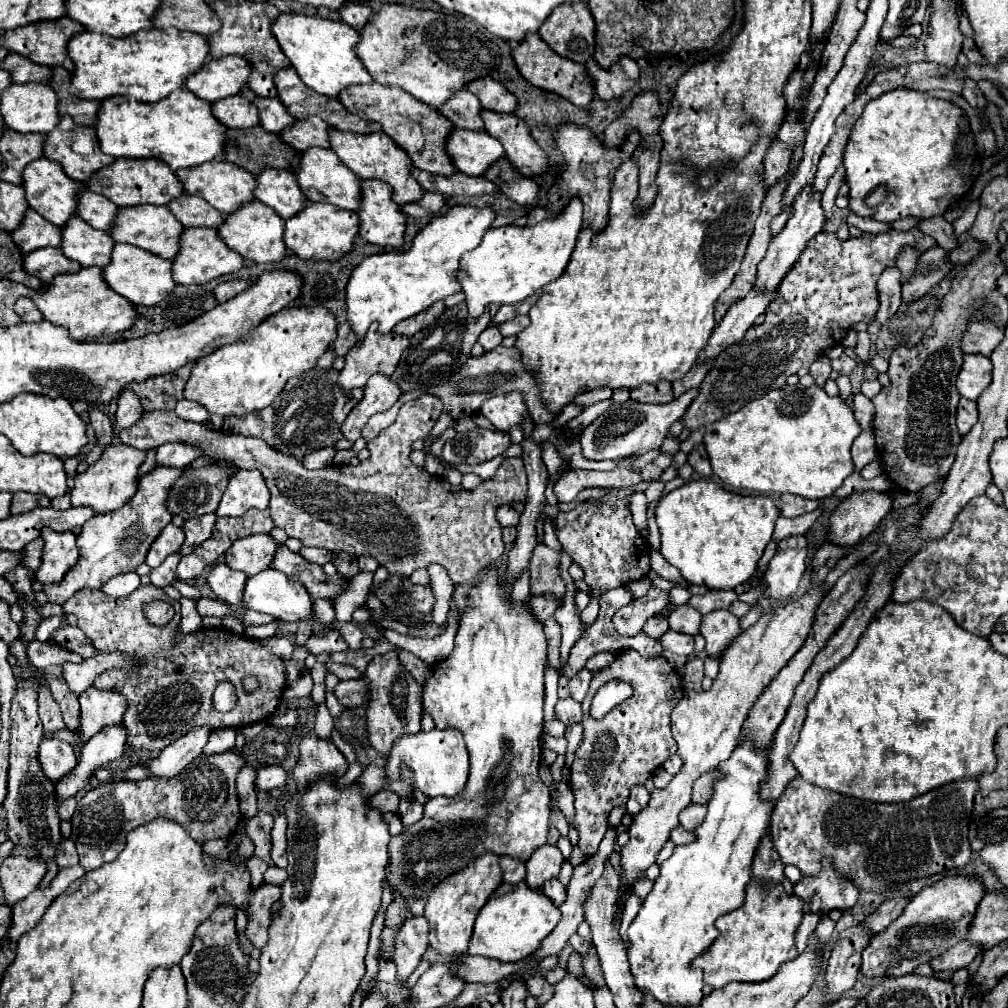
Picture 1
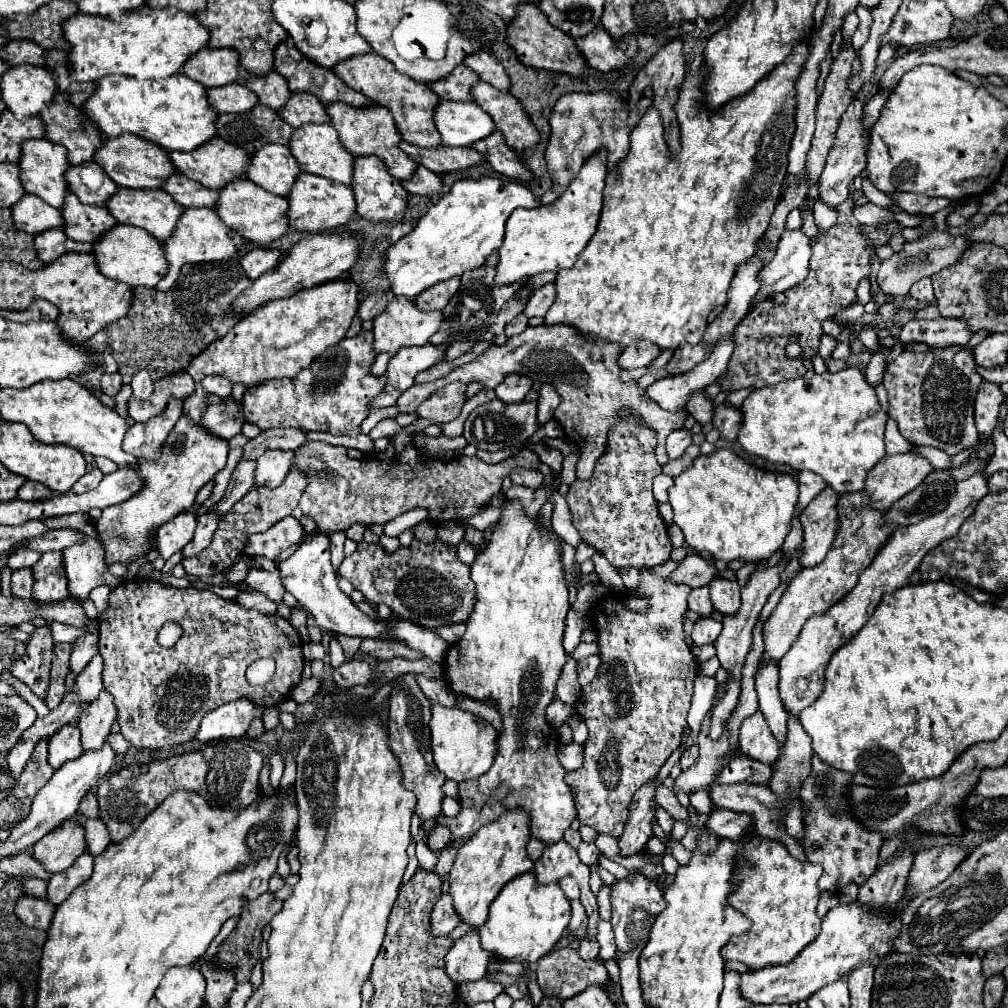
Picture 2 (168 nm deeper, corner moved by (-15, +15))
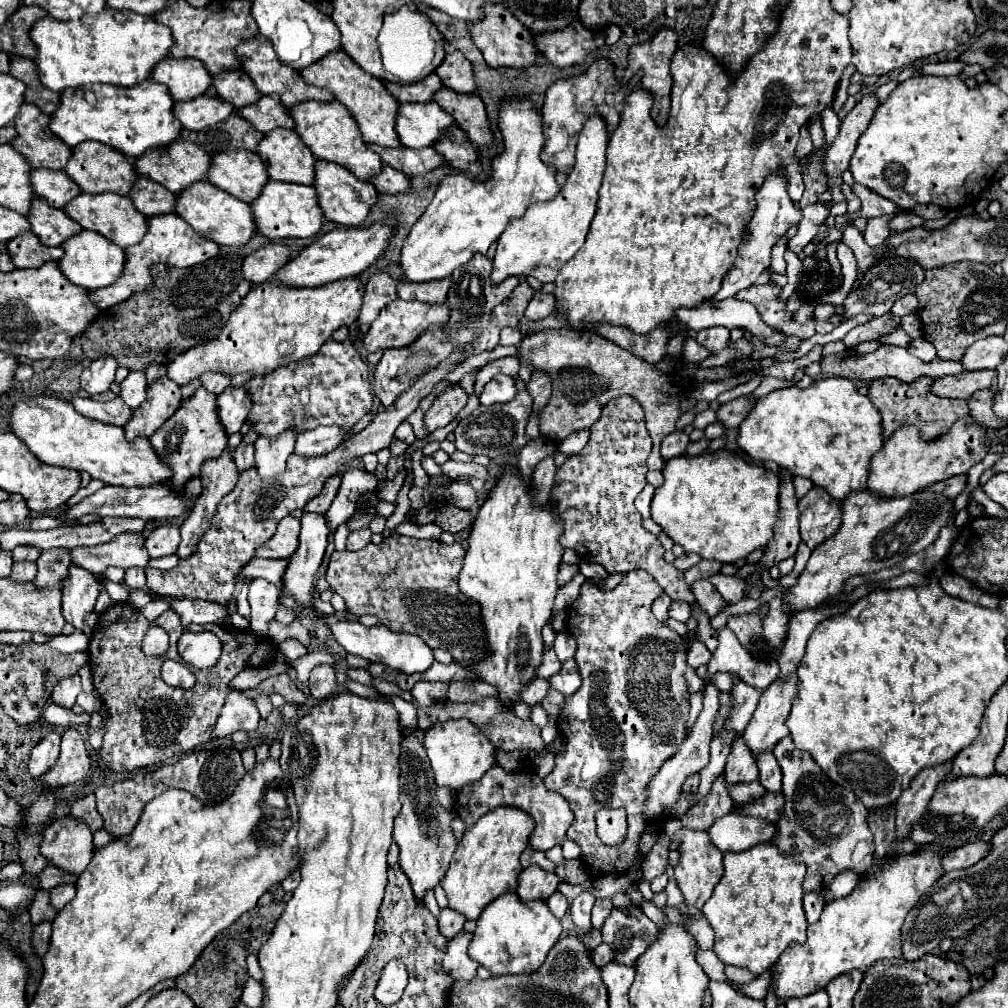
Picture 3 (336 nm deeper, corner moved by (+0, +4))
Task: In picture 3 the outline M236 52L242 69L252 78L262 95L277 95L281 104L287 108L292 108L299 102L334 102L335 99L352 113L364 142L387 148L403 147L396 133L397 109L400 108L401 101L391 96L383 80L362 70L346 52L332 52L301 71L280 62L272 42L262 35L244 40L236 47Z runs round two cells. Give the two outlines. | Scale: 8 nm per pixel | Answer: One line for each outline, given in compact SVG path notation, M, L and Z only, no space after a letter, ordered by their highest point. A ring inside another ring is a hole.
M258 35L251 39L244 40L242 44L236 47L236 52L239 61L242 64L242 69L252 78L253 84L258 88L262 95L277 95L281 104L285 104L287 108L296 106L299 102L310 100L320 102L334 102L334 95L327 88L317 88L307 84L300 71L289 68L283 62L278 60L272 42L265 36Z
M332 52L308 68L303 68L300 74L307 84L327 88L336 101L344 104L358 123L364 142L387 148L403 147L396 133L397 109L401 101L391 96L383 80L362 70L346 52Z

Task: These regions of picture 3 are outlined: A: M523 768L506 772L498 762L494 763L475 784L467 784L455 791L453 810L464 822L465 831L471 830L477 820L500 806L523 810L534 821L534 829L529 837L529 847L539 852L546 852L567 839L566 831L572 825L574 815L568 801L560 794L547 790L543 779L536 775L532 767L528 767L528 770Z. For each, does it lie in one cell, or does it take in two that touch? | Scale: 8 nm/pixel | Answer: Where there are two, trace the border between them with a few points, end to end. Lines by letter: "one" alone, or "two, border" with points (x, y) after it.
A: one

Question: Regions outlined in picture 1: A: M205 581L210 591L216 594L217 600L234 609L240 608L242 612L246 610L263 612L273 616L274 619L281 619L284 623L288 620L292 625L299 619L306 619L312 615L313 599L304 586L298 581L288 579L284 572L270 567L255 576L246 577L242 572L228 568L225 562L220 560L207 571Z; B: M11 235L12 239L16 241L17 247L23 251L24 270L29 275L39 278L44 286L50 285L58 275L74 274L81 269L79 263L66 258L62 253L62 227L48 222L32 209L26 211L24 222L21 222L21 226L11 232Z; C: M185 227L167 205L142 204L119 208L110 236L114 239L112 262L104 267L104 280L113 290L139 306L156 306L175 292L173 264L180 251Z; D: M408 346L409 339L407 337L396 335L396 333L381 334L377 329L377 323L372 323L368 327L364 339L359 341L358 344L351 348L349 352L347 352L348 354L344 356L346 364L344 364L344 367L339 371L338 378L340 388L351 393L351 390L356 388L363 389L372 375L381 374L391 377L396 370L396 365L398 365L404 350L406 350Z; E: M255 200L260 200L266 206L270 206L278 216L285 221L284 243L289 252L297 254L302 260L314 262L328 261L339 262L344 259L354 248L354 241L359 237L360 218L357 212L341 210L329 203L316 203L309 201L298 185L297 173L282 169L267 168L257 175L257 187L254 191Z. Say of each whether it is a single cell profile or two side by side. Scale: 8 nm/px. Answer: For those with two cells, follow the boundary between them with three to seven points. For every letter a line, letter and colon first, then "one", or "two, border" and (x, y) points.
A: two, border (247, 577), (240, 593), (240, 607)
B: two, border (60, 247), (39, 247), (24, 256)
C: two, border (115, 243), (131, 243), (171, 261)
D: one
E: two, border (309, 201), (301, 211), (285, 221)

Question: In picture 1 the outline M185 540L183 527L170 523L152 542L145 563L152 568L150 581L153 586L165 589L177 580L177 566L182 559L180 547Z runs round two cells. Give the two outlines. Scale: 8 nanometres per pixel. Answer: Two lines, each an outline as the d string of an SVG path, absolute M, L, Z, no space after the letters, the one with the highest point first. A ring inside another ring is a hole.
M172 523L168 524L150 545L145 563L152 569L157 568L164 563L165 558L179 553L184 540L183 527L180 528Z
M174 553L164 559L164 563L150 572L150 581L153 586L165 589L173 585L177 580L177 566L180 563L182 556L179 553Z

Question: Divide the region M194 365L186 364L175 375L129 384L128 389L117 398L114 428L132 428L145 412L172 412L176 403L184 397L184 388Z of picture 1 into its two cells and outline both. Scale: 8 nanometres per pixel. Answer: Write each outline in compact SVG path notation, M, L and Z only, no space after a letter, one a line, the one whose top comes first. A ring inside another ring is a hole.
M195 363L186 364L175 375L148 379L143 383L128 385L140 399L145 412L172 412L176 403L183 399L184 388Z
M125 389L117 398L117 403L118 409L113 417L115 419L114 428L116 430L132 428L144 414L140 399L134 391Z

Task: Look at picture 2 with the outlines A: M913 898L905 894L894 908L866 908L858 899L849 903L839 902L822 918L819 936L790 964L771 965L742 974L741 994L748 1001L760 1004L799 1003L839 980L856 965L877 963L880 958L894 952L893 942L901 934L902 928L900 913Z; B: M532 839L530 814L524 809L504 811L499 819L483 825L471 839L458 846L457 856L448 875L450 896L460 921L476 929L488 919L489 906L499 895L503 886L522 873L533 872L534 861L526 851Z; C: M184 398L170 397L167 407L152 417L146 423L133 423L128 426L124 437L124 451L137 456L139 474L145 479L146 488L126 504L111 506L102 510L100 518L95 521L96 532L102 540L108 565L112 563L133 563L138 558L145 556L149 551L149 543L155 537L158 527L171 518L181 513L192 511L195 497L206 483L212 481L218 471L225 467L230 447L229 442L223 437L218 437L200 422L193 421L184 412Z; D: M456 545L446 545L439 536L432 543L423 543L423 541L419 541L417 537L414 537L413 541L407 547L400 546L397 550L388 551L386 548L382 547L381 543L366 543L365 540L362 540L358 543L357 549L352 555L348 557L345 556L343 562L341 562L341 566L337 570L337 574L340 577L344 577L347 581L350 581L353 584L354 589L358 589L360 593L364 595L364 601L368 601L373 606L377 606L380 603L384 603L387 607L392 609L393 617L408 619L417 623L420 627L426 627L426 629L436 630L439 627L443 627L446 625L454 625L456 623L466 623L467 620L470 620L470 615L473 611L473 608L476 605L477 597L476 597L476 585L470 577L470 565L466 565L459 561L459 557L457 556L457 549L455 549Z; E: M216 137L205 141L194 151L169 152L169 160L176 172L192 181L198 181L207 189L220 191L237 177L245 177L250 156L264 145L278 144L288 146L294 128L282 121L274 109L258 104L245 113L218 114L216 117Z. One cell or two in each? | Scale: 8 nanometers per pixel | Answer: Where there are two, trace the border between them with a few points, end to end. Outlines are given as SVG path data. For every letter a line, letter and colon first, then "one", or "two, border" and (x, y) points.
A: one
B: one
C: two, border (184, 412), (166, 435), (159, 447), (158, 456), (139, 461)
D: one
E: two, border (216, 136), (220, 136), (228, 142), (239, 146), (250, 155)

